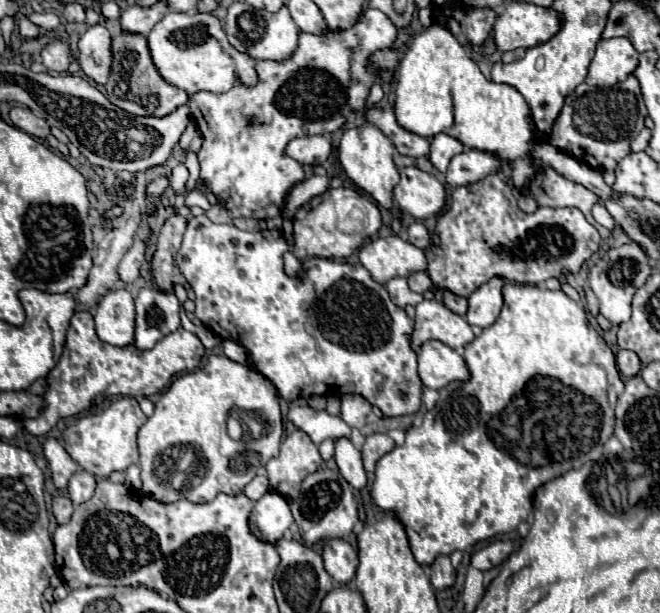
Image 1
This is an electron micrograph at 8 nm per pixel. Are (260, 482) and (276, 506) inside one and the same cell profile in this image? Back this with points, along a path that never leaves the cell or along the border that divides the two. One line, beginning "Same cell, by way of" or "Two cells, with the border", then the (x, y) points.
Two cells, with the border (254, 502), (257, 502), (261, 497), (263, 497), (263, 495), (265, 495), (265, 493), (268, 493), (270, 490)

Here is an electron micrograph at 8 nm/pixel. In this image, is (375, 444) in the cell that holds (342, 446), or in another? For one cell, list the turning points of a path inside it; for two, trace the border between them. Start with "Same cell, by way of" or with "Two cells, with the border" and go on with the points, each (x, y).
Two cells, with the border (359, 447), (359, 450), (362, 455), (363, 467), (366, 471), (366, 476), (370, 478)

